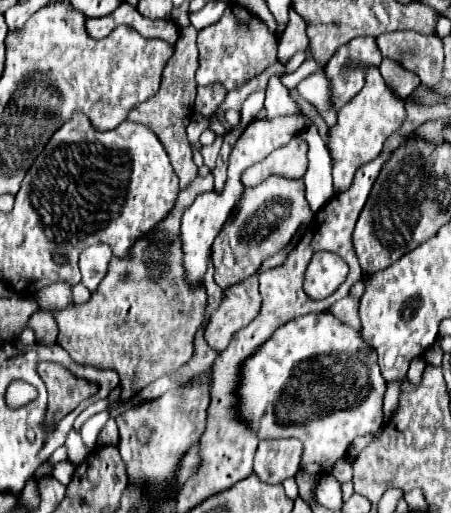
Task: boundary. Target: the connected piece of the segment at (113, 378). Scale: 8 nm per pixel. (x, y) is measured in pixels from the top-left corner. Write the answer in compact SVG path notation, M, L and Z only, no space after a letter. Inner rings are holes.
M98 369L98 371L94 371L94 375L96 375L96 383L100 385L100 389L98 389L98 393L92 397L92 401L96 401L96 399L104 399L116 385L118 385L118 373L114 373L114 369Z

